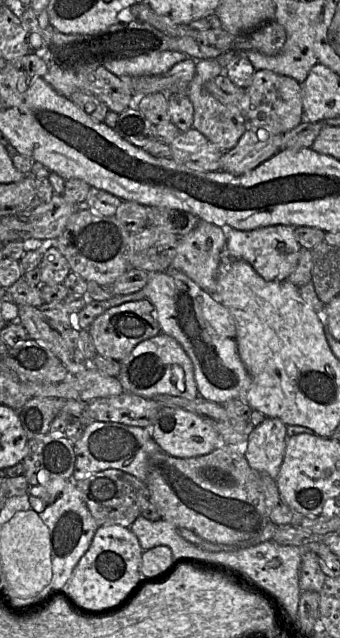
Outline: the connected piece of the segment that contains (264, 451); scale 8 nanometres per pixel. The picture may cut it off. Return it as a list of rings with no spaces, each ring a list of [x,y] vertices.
[[[266,417],[260,425],[253,428],[248,437],[245,458],[250,467],[256,473],[267,474],[276,479],[283,462],[287,439],[287,425],[278,418]]]

